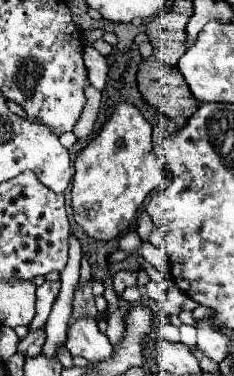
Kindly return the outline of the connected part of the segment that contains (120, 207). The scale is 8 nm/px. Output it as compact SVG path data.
M118 104L114 108L114 114L104 124L100 134L82 150L76 158L76 174L72 180L72 210L74 220L84 232L96 240L114 240L116 236L132 230L138 208L146 200L146 196L158 188L168 174L165 166L160 164L158 156L154 154L152 146L152 126L146 122L146 118L140 114L140 110L132 104Z

